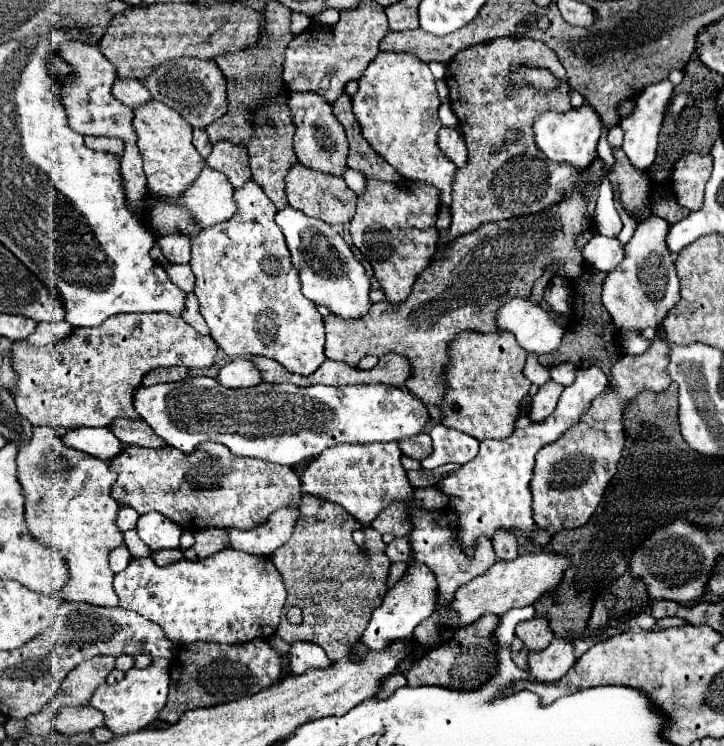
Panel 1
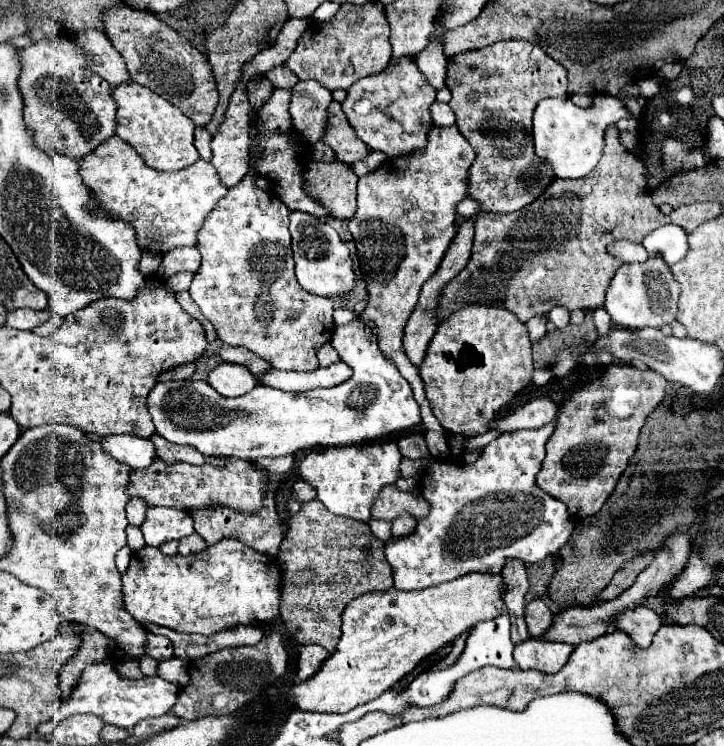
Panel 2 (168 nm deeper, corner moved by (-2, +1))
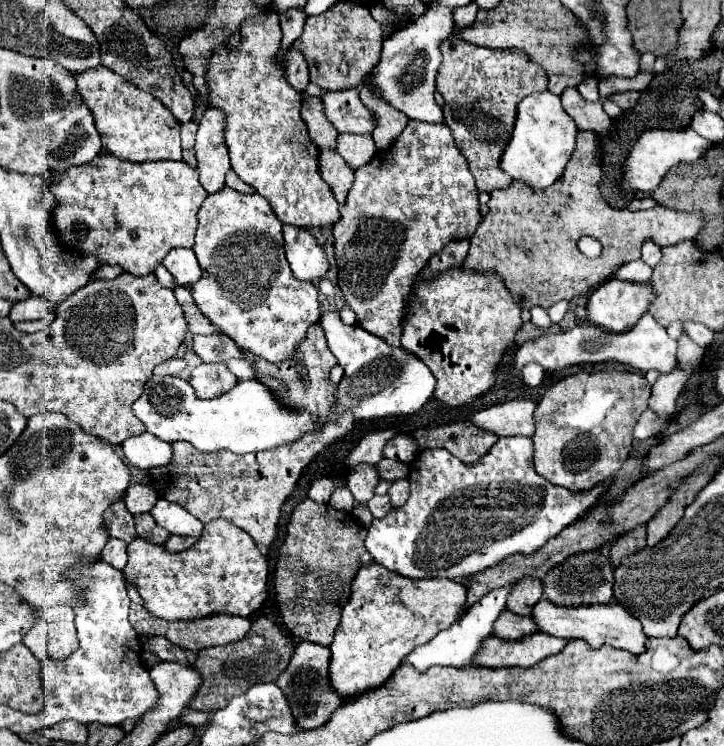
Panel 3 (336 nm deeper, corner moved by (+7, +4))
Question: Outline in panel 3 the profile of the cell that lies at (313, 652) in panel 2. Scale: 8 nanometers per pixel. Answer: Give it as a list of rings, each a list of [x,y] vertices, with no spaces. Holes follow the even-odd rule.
[[[302,640],[296,646],[296,652],[294,652],[288,668],[276,678],[276,684],[284,692],[288,704],[290,704],[292,716],[296,720],[296,726],[300,730],[312,730],[312,728],[326,724],[332,716],[332,710],[336,710],[342,704],[342,700],[338,698],[338,694],[334,692],[334,688],[330,684],[328,664],[330,664],[330,648],[328,646]]]

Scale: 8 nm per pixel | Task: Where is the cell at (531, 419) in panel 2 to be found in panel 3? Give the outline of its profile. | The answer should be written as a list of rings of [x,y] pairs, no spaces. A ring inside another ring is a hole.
[[[510,400],[494,404],[470,416],[474,424],[496,432],[498,436],[532,436],[534,434],[534,410],[532,400]]]

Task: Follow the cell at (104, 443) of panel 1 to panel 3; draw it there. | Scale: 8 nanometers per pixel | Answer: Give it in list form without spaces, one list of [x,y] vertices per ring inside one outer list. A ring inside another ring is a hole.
[[[150,432],[124,440],[122,452],[128,462],[140,470],[164,468],[172,462],[172,444],[158,440]]]

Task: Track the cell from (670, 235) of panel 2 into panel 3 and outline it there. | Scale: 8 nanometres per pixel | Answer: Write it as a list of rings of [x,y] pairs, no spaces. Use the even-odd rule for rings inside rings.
[[[644,244],[642,248],[642,260],[654,268],[660,262],[660,248],[656,248],[656,244]]]

